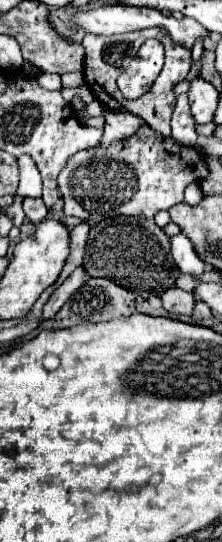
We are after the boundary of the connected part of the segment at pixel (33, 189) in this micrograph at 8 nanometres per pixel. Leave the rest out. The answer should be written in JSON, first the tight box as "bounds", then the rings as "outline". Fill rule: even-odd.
{"bounds":[16,155,42,197],"outline":[[[24,155],[22,159],[18,159],[18,165],[20,165],[20,185],[18,185],[16,195],[40,197],[42,195],[42,179],[40,179],[40,173],[38,173],[34,161]]]}

